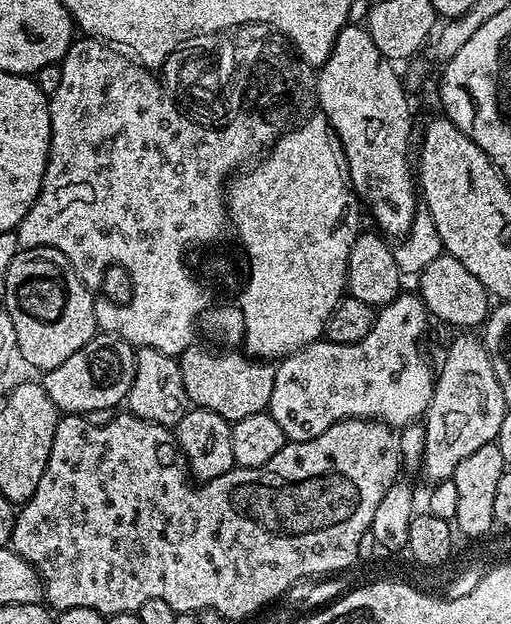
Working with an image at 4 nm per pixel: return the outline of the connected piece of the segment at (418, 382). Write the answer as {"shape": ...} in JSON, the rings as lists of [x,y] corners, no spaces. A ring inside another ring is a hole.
{"shape":[[[402,293],[387,306],[380,308],[374,314],[371,329],[363,341],[318,341],[293,355],[286,355],[276,364],[275,389],[271,389],[271,401],[267,410],[271,417],[275,417],[279,429],[283,429],[288,442],[311,441],[344,419],[371,419],[400,429],[408,423],[418,422],[424,416],[433,396],[435,382],[434,368],[429,368],[429,363],[421,352],[421,338],[425,335],[425,326],[431,323],[431,316],[425,310],[425,302],[421,300],[420,294],[412,294]]]}

